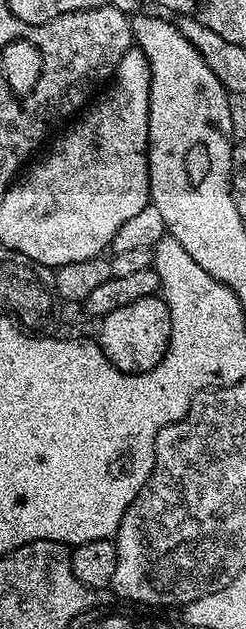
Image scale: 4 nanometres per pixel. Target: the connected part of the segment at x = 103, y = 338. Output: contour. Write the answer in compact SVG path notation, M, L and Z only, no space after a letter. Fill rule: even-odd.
M160 297L136 300L124 308L116 308L116 312L107 314L101 319L102 331L96 337L97 345L102 347L104 356L125 374L142 374L145 370L156 368L166 355L170 343L170 309L166 301Z

